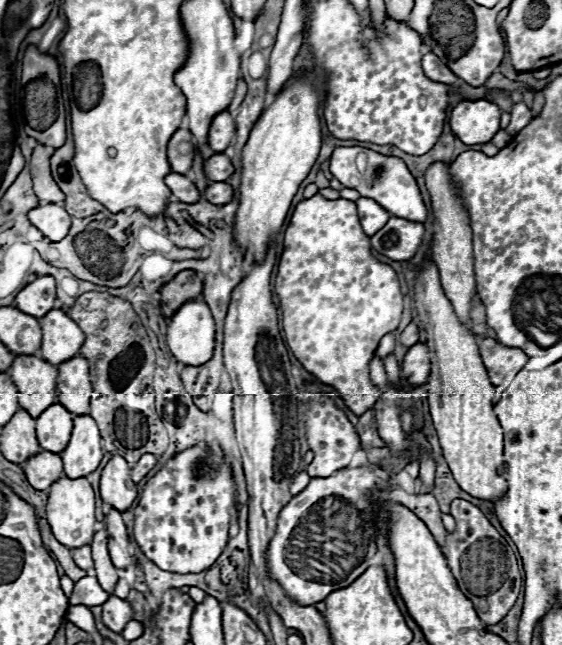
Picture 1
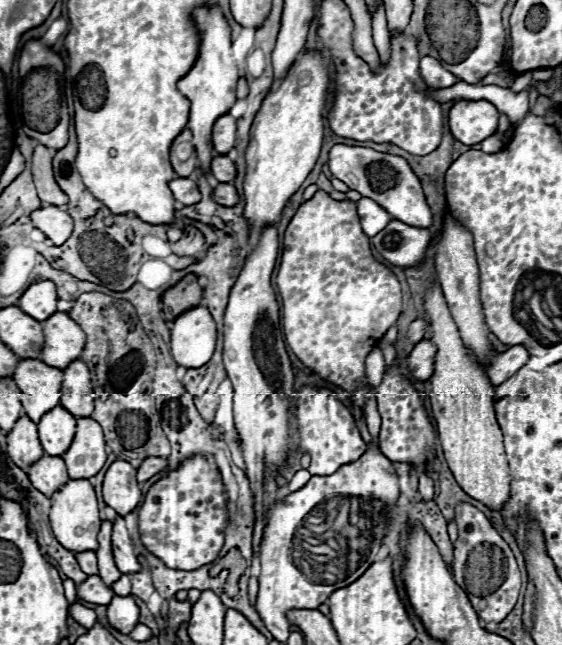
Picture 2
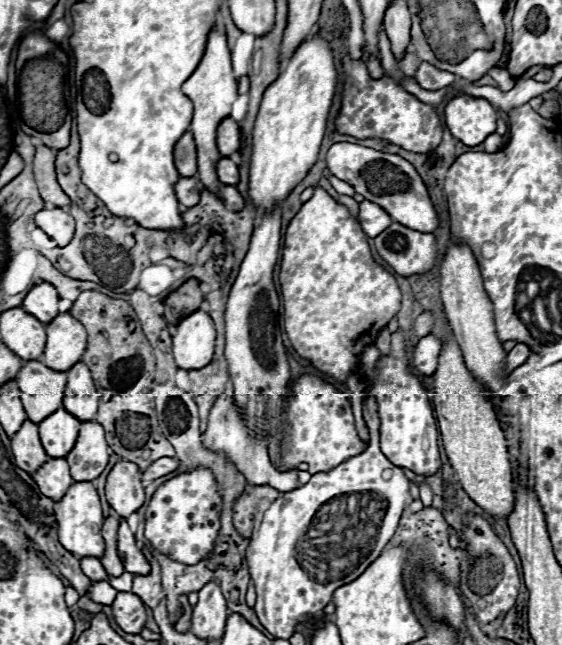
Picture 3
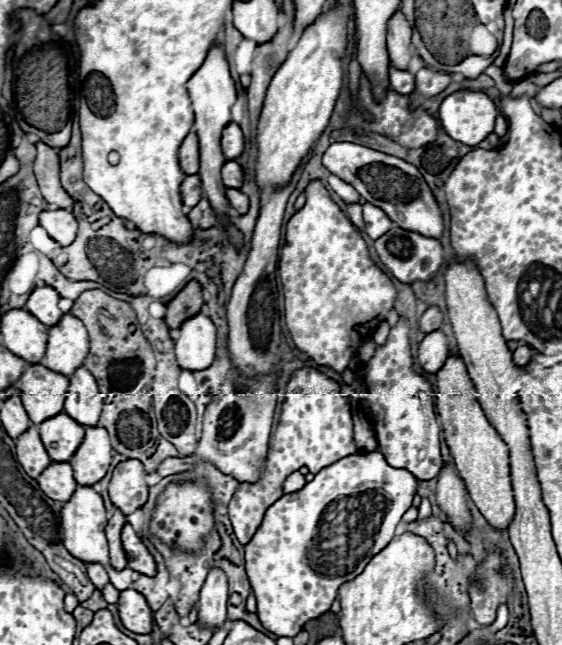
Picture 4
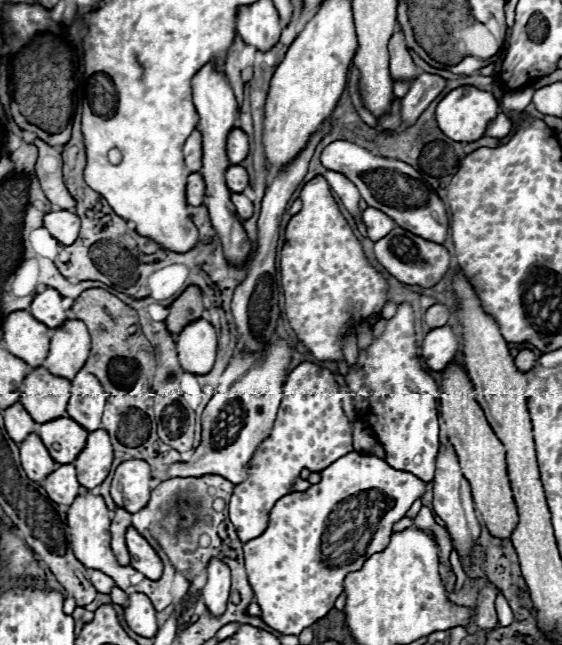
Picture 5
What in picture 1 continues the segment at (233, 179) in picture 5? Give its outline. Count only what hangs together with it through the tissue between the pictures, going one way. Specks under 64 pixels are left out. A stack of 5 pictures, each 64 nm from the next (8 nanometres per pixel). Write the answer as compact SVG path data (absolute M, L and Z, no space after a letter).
M214 154L204 162L204 172L210 180L228 180L232 176L234 168L226 154Z

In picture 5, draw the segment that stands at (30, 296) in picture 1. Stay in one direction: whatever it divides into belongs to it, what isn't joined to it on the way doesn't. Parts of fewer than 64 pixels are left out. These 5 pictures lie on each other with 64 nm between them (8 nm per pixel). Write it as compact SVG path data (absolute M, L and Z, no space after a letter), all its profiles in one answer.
M52 288L36 294L28 312L48 328L60 328L64 320L68 320L66 310L62 308L62 296Z

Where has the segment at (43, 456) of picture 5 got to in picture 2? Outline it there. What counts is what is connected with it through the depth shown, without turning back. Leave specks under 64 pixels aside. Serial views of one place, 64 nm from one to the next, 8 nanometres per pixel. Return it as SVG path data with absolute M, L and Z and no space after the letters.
M22 416L12 428L12 432L8 432L8 454L14 464L24 470L28 470L36 460L40 460L40 456L44 456L44 450L38 442L36 424L28 416Z

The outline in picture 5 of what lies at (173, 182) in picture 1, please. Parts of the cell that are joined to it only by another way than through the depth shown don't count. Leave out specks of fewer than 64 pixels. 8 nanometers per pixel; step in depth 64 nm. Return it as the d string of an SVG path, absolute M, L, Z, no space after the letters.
M196 172L196 174L190 174L188 176L188 184L186 184L186 198L188 198L188 204L190 206L202 206L202 200L204 200L204 180L202 176Z

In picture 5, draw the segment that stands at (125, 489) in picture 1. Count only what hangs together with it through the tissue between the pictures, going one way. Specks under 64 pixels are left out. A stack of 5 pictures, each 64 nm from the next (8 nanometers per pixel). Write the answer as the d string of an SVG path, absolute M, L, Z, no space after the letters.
M126 460L122 462L112 480L110 494L120 508L128 512L142 510L150 500L150 466L144 460Z

